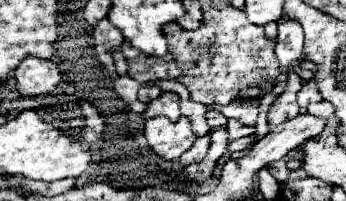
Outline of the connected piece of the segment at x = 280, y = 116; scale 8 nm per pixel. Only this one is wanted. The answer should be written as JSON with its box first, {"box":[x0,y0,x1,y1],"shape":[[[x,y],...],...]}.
{"box":[267,73,301,130],"shape":[[[289,73],[285,92],[269,108],[269,114],[267,114],[269,130],[275,130],[279,124],[283,124],[283,122],[299,115],[300,107],[297,104],[297,92],[301,88],[300,81],[301,79],[296,73]]]}

